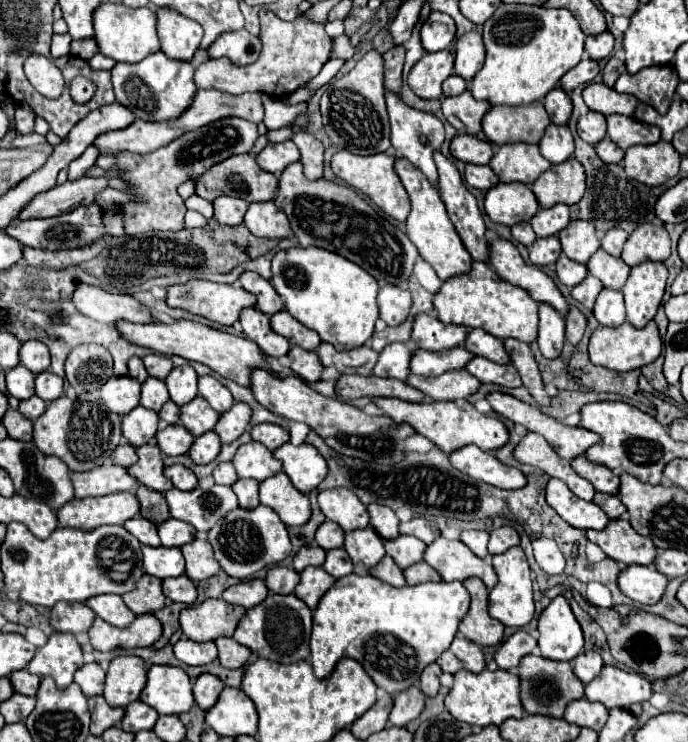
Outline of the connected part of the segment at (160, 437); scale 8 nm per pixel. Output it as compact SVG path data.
M169 424L167 428L157 432L157 444L159 444L161 452L167 456L185 454L191 448L193 440L195 438L181 424Z

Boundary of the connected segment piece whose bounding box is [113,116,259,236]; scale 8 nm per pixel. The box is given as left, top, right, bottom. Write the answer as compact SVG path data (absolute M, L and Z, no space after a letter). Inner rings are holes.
M223 118L217 122L211 122L195 132L187 132L181 138L173 140L171 144L147 154L147 156L131 156L131 152L119 152L115 156L115 166L119 170L127 170L123 180L131 182L135 186L133 194L141 194L145 198L145 204L141 206L125 206L125 232L131 236L147 234L151 230L181 230L183 228L183 214L185 214L185 202L177 194L177 186L193 180L195 176L203 174L213 164L233 156L249 152L259 138L257 124L251 124L241 118Z

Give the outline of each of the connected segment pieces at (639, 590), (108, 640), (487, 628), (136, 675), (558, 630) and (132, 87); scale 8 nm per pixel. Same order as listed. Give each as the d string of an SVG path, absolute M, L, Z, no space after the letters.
M629 564L619 572L619 588L625 596L639 604L655 604L665 592L667 576L655 570L655 566Z
M143 614L133 620L129 628L117 628L101 618L95 618L89 628L91 646L95 650L115 650L115 648L137 648L153 646L161 638L161 624L153 614Z
M467 578L465 588L471 594L471 608L459 624L459 632L479 646L497 646L503 640L503 624L493 620L487 612L489 590L479 578Z
M117 656L111 660L105 680L105 700L109 706L135 702L145 686L145 662L137 656Z
M563 596L553 598L539 616L539 650L543 658L567 662L583 652L583 632Z
M161 50L147 56L137 64L117 62L111 70L111 82L115 88L115 98L119 104L129 108L141 120L171 120L177 118L193 100L195 68L191 62L171 60Z

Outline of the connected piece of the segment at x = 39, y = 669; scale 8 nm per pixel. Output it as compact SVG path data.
M53 632L45 646L37 650L27 670L37 676L51 676L57 688L67 688L73 682L73 674L83 666L81 646L73 634Z

